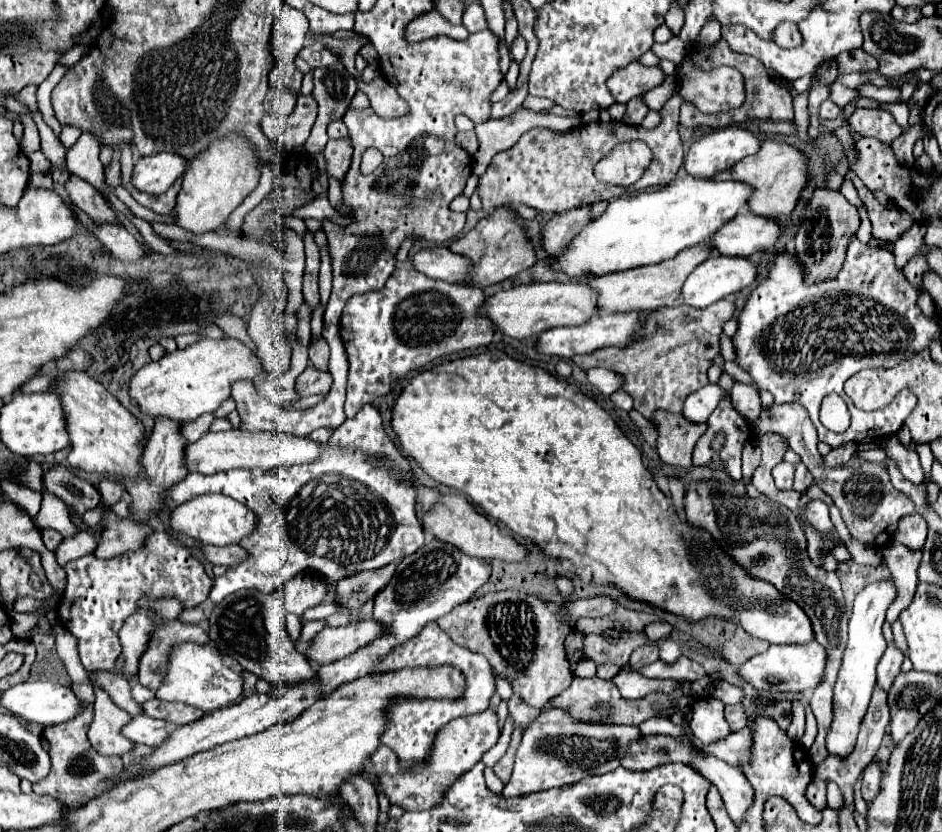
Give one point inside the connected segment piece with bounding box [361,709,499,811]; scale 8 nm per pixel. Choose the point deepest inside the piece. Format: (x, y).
(460, 744)

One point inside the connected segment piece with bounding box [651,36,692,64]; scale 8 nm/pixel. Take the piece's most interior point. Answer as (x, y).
(675, 49)

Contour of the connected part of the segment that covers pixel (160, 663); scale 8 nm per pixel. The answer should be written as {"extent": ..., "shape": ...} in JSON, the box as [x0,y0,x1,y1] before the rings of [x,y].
{"extent":[139,621,209,691],"shape":[[[169,621],[161,625],[151,635],[149,647],[143,655],[143,665],[139,663],[139,683],[151,691],[157,691],[161,687],[161,681],[165,679],[165,673],[169,671],[169,653],[175,645],[185,641],[207,645],[209,637],[201,627],[185,625],[181,621]]]}

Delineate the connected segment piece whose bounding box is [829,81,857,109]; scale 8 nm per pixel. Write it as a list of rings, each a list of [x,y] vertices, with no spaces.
[[[833,83],[833,85],[829,85],[829,89],[831,89],[831,95],[829,95],[829,99],[831,101],[835,101],[841,109],[849,103],[849,101],[853,101],[855,97],[857,97],[857,91],[855,89],[849,89],[849,87],[845,87],[845,85],[841,85],[841,83]]]

